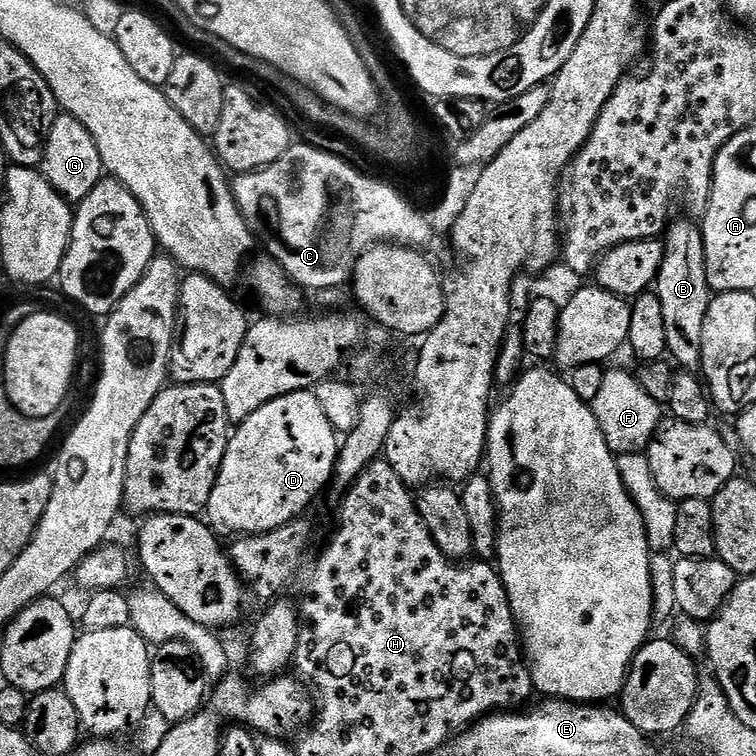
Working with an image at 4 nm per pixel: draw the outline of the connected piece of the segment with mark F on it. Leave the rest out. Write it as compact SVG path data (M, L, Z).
M605 371L601 389L591 406L606 442L617 454L643 453L647 449L649 441L652 440L653 433L662 423L661 401L650 398L650 394L646 394L646 390L642 390L639 379L633 373L631 376L628 372Z

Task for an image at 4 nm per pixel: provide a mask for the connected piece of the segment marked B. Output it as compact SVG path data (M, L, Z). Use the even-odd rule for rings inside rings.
M676 218L669 223L663 233L662 243L664 257L655 278L654 291L658 302L662 302L667 355L681 369L696 370L699 369L702 354L702 326L706 322L706 310L714 295L712 289L708 287L706 278L704 233L699 223L687 224L686 221Z

